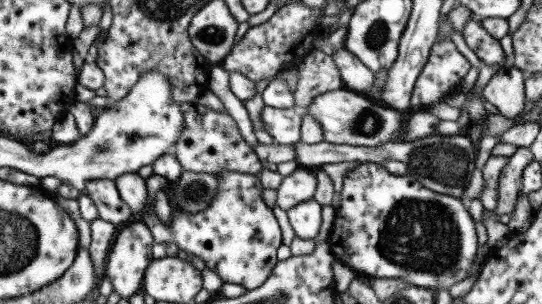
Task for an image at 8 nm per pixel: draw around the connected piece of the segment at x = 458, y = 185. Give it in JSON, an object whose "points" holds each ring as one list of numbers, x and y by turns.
{"points":[[437,134,414,142,387,142,373,148,323,142,309,145,300,141,293,144,292,148,296,164,310,169,316,169,323,164,337,164,337,162,355,161,380,164,383,160,397,160,405,164,407,174,413,176,425,188,459,199,469,184,476,158,476,151,470,140,467,136,459,134,451,137]]}

